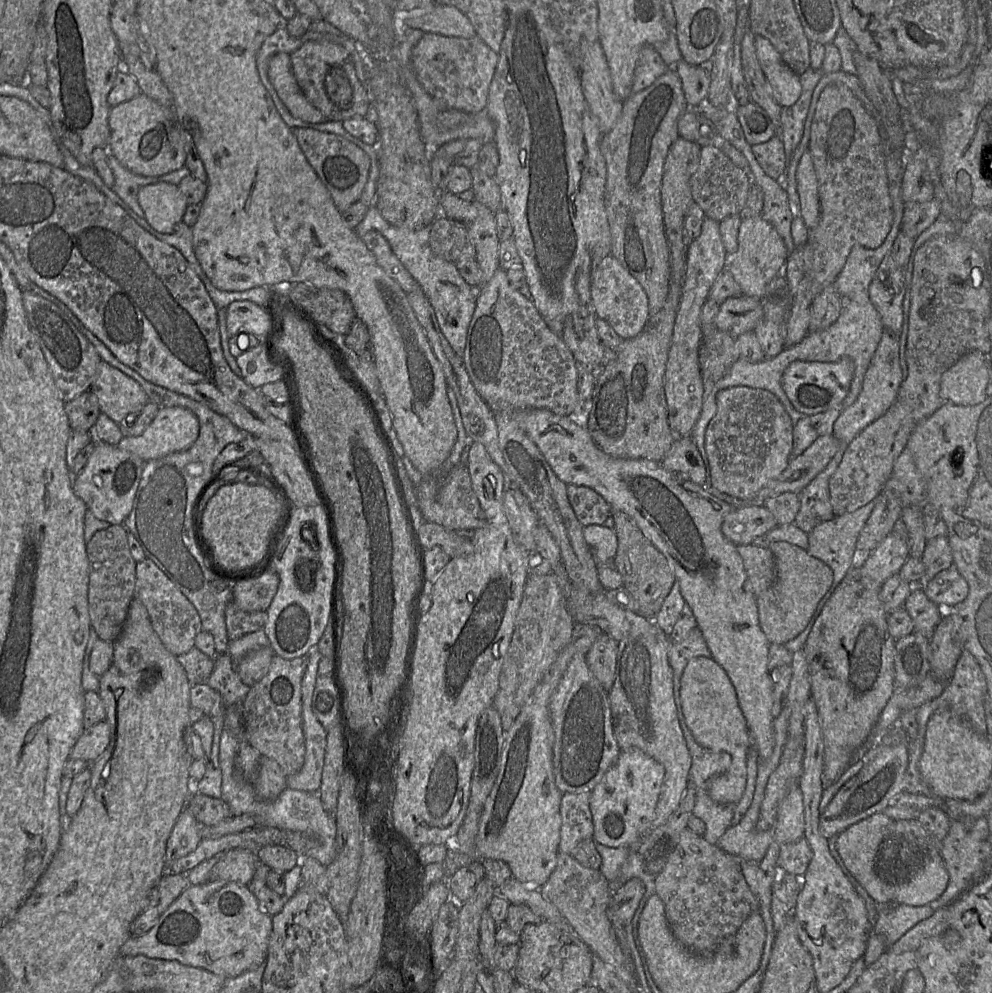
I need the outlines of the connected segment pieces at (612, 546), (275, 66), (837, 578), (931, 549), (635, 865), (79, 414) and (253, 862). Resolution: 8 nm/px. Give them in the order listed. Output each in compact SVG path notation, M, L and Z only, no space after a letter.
M595 524L584 526L583 536L598 564L613 562L618 546L613 528Z
M279 52L268 65L268 78L278 97L295 118L309 123L323 123L325 118L306 98L293 74L290 55Z
M871 501L867 505L857 509L852 513L836 516L831 520L825 521L817 525L810 533L808 533L807 552L811 556L823 561L826 565L828 565L831 568L833 572L833 583L829 591L820 600L820 603L818 607L816 607L816 610L812 615L811 619L809 620L809 623L807 624L806 628L795 638L789 640L784 644L784 646L789 652L794 653L803 648L805 641L813 627L813 624L815 623L815 620L821 613L826 601L831 596L835 588L840 584L848 570L851 567L853 567L856 542L858 540L862 528L864 527L866 521L868 520L873 511L875 503L876 501Z
M940 536L926 542L922 562L925 572L916 584L924 589L924 586L936 574L949 568L953 564L952 551L946 536Z
M595 842L595 845L601 856L599 870L611 885L621 887L632 878L640 879L644 885L644 895L633 915L631 927L633 942L641 960L642 967L645 969L642 957L634 941L634 928L638 926L638 920L646 902L655 894L655 877L645 869L640 855L629 847L613 848L597 842Z
M90 390L65 403L71 430L92 431L101 413L97 397Z
M233 849L219 856L211 870L211 880L235 882L249 885L254 877L259 859L256 852L247 849Z

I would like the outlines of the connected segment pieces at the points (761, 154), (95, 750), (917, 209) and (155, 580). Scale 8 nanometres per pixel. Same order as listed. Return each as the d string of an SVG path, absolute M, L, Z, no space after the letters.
M780 135L767 142L751 145L752 152L763 171L771 178L778 179L787 167L787 157Z
M106 720L84 729L70 752L69 759L93 763L110 743L110 728Z
M935 197L926 202L908 202L904 207L901 231L916 239L935 222L940 214L940 202Z
M149 558L136 564L134 597L146 607L154 631L170 653L174 656L179 656L195 647L195 637L203 631L197 610L165 573Z

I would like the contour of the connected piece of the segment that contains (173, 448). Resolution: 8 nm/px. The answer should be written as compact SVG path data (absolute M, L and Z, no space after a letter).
M179 406L164 407L160 408L156 417L141 435L123 437L117 446L137 455L144 461L159 459L191 447L198 438L199 428L199 420L190 410Z

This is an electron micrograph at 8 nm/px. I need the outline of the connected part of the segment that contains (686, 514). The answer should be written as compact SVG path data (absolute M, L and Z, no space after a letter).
M527 409L519 413L519 425L526 432L529 438L537 445L537 447L545 457L546 461L550 465L555 475L562 482L564 482L566 485L574 484L579 486L580 485L587 486L595 490L606 500L606 502L610 505L611 509L626 513L634 521L637 527L641 530L643 535L665 556L665 558L667 559L668 563L670 564L674 572L675 581L678 581L679 583L681 595L685 600L685 603L692 610L692 613L696 620L696 626L702 632L702 635L711 652L711 657L725 670L730 681L733 684L733 687L737 695L739 707L746 720L749 736L751 739L751 745L757 751L759 760L769 758L774 747L773 722L775 719L772 714L773 698L772 698L772 689L771 689L771 680L770 680L771 674L769 674L767 668L769 642L759 624L756 598L749 590L746 589L747 575L744 569L743 561L737 552L736 546L732 542L730 542L722 533L721 526L725 516L737 509L750 507L750 506L763 506L766 500L775 497L783 492L797 492L797 493L801 492L820 472L822 472L826 468L826 466L828 465L828 463L830 462L830 460L832 459L832 457L835 455L835 453L838 451L840 447L839 441L834 437L833 434L819 436L815 440L815 442L802 453L802 455L799 455L797 457L792 457L786 469L779 476L772 479L764 487L762 487L754 498L750 500L743 500L745 501L745 506L738 507L731 505L711 495L709 492L707 492L707 490L704 489L703 486L695 484L690 480L681 477L679 474L672 473L666 470L662 466L661 462L649 460L649 459L643 459L643 458L639 458L639 459L616 458L611 455L608 455L595 443L591 434L586 428L583 420L579 418L557 415L547 409Z

